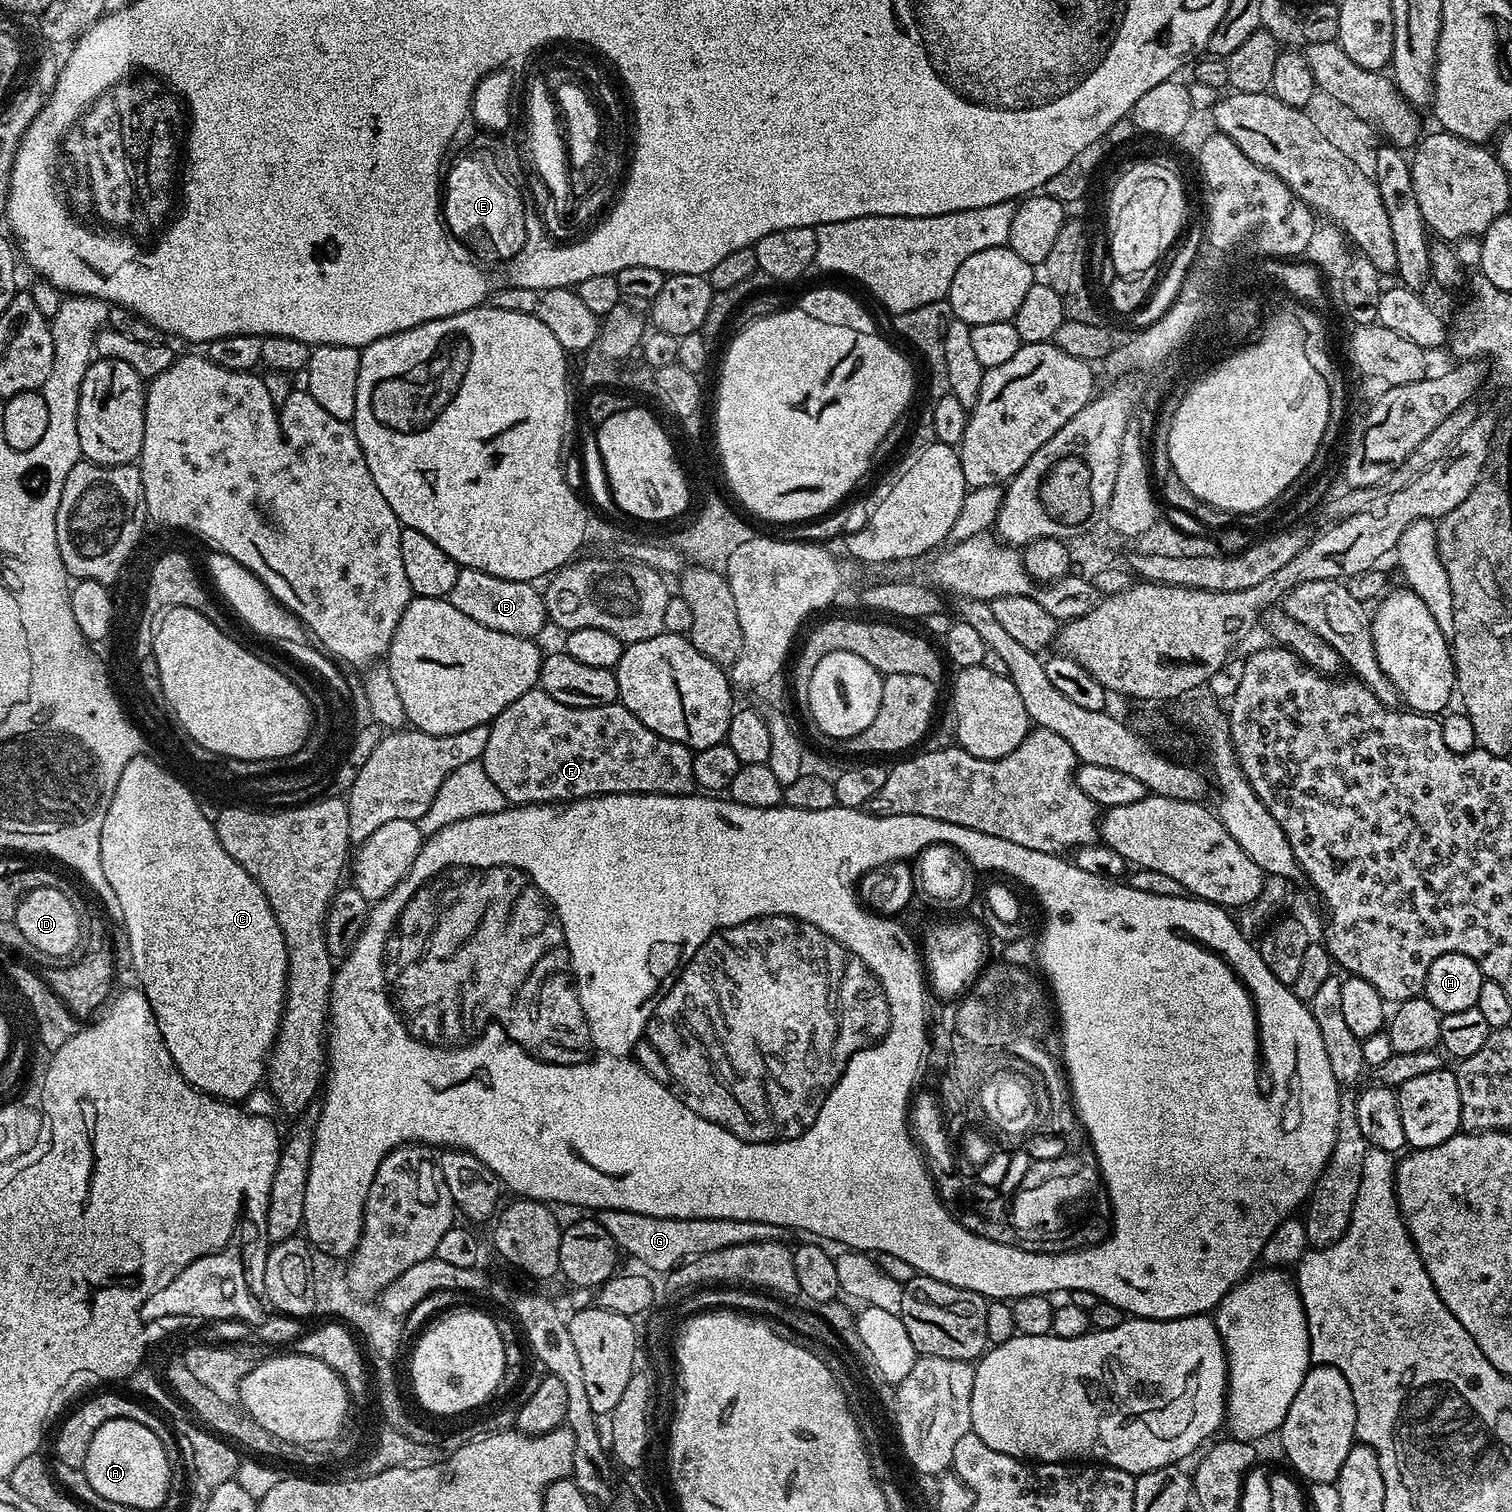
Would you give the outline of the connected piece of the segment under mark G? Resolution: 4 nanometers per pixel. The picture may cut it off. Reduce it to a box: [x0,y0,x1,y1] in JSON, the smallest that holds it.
[599,1208,782,1274]

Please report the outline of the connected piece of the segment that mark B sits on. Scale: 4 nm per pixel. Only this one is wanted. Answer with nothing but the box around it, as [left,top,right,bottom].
[446,568,549,638]

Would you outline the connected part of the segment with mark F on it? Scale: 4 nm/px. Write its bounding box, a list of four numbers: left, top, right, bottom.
[482,687,696,806]

